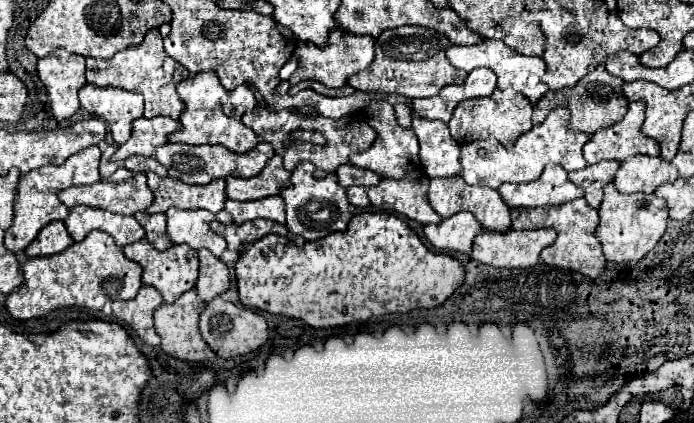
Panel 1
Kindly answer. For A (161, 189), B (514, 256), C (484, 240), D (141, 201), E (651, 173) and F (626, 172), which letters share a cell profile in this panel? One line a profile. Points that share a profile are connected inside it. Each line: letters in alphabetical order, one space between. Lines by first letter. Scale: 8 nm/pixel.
A
B C
D
E F

